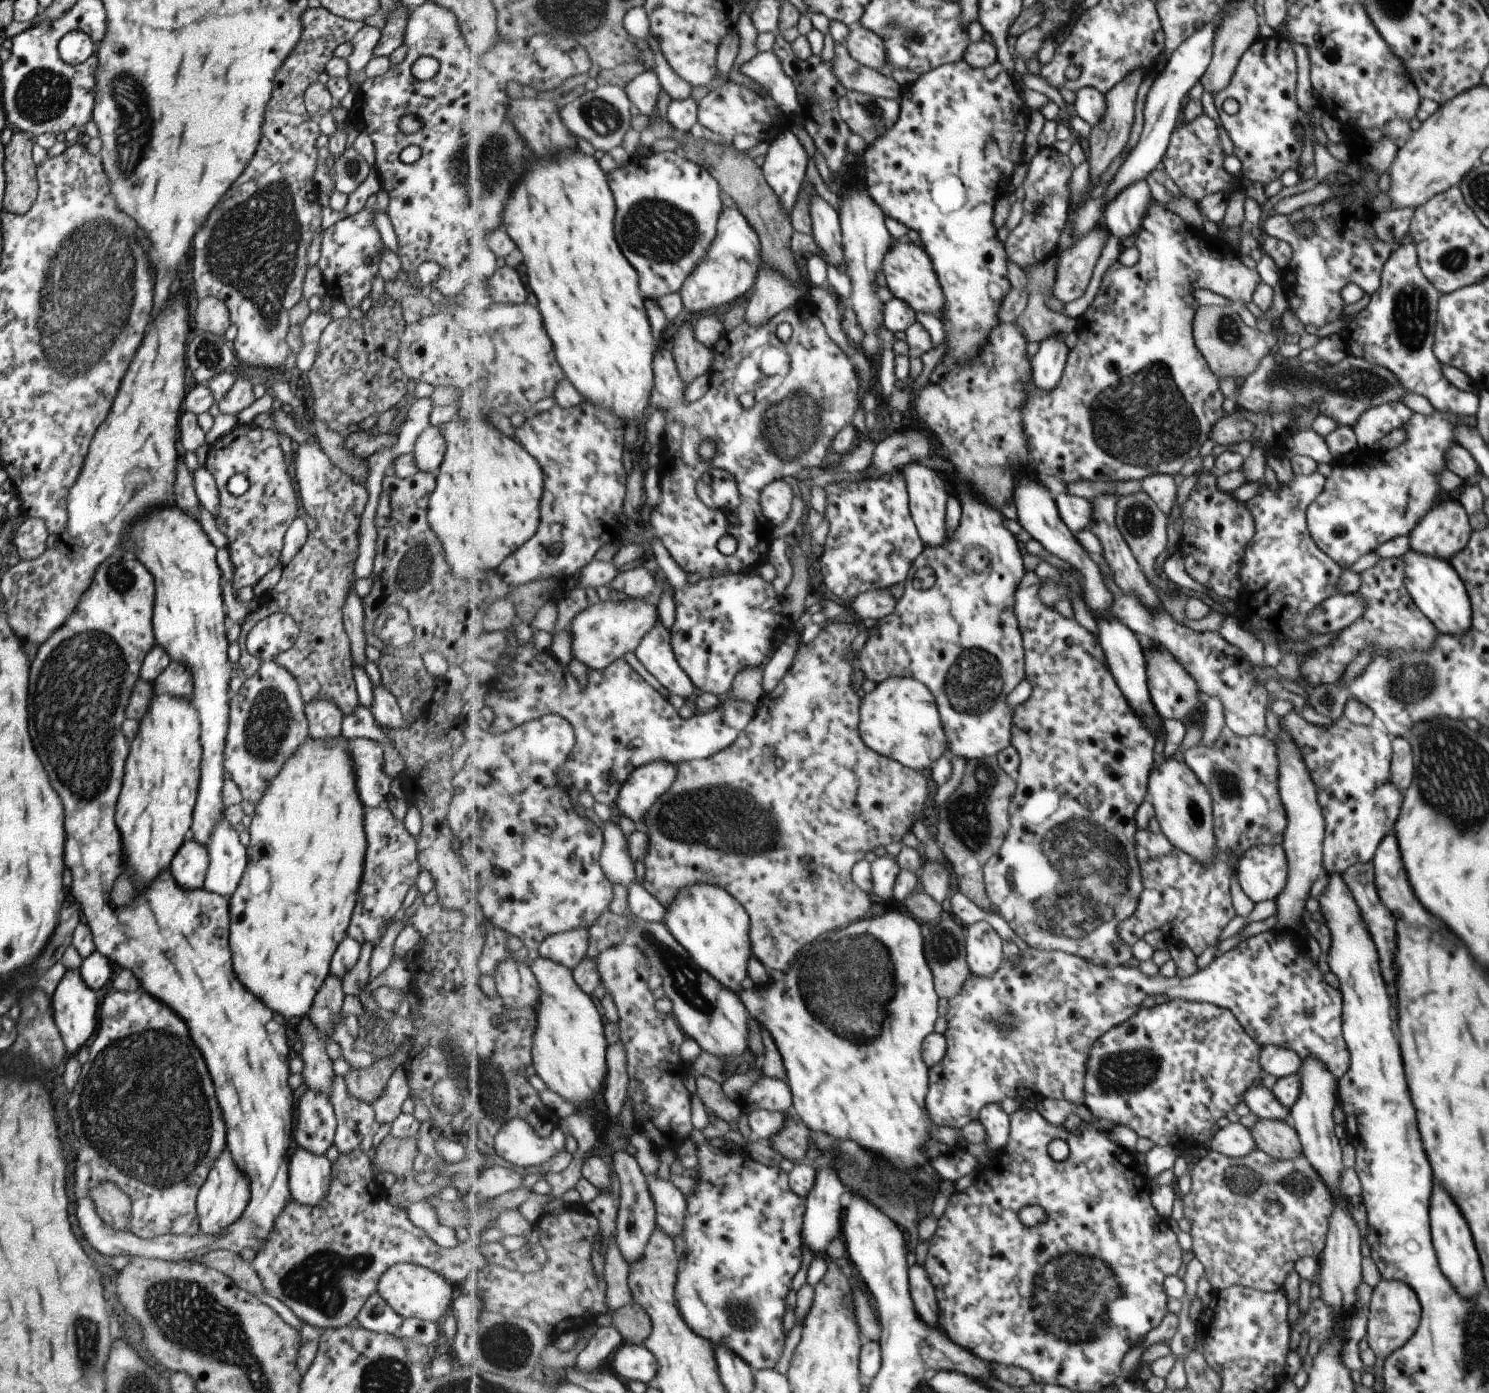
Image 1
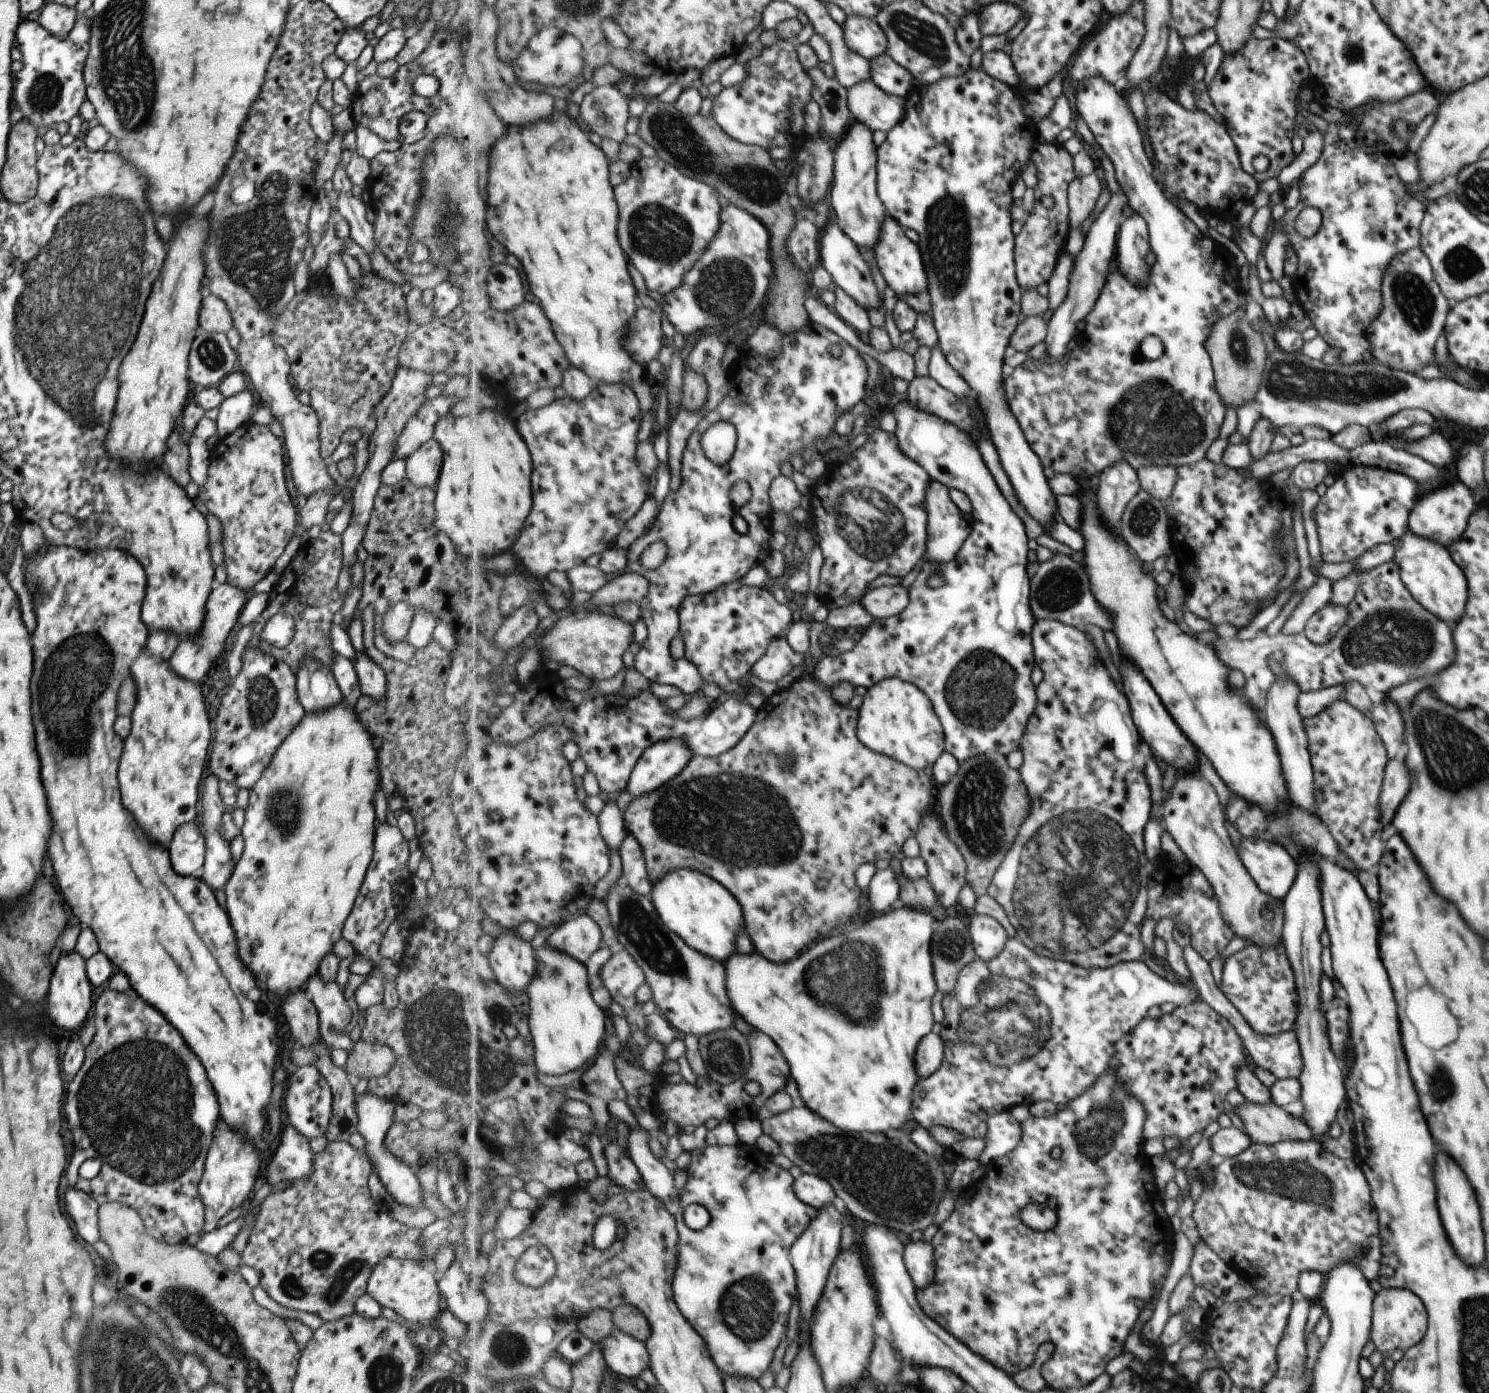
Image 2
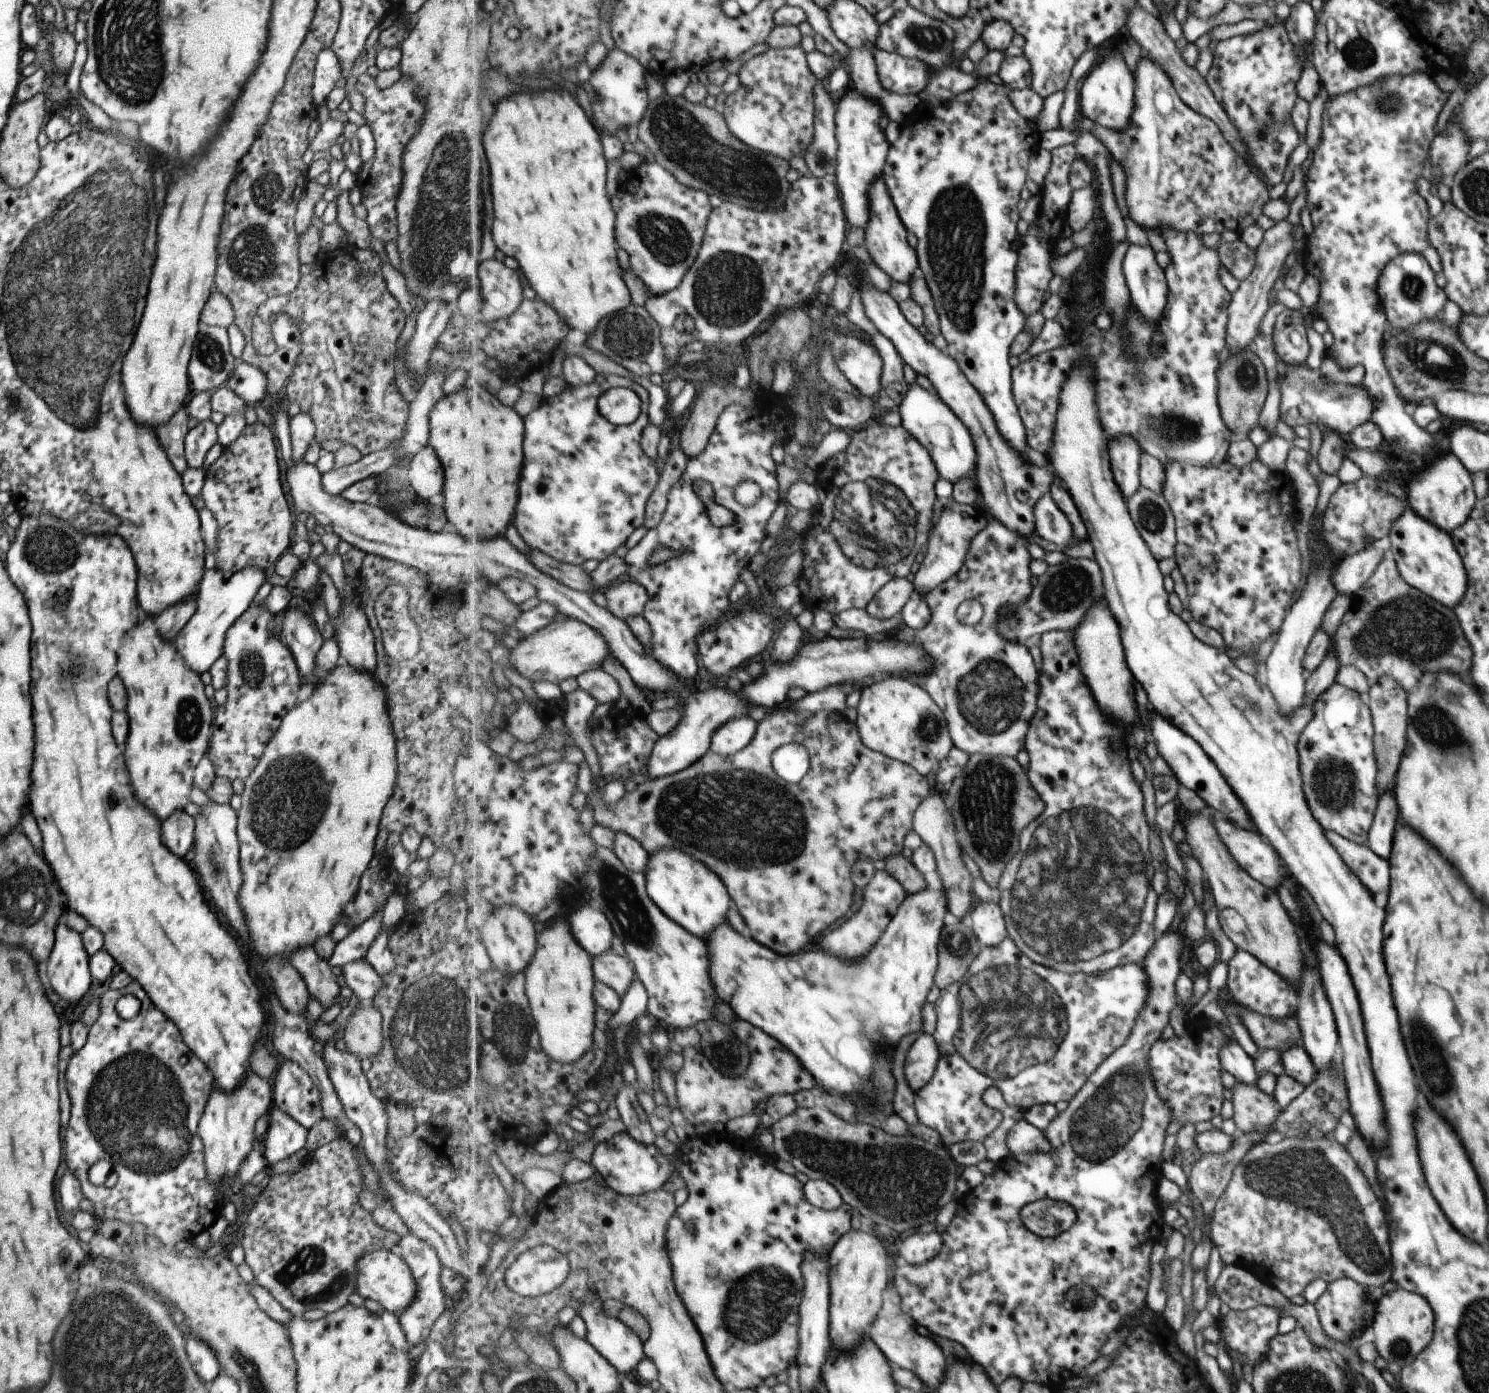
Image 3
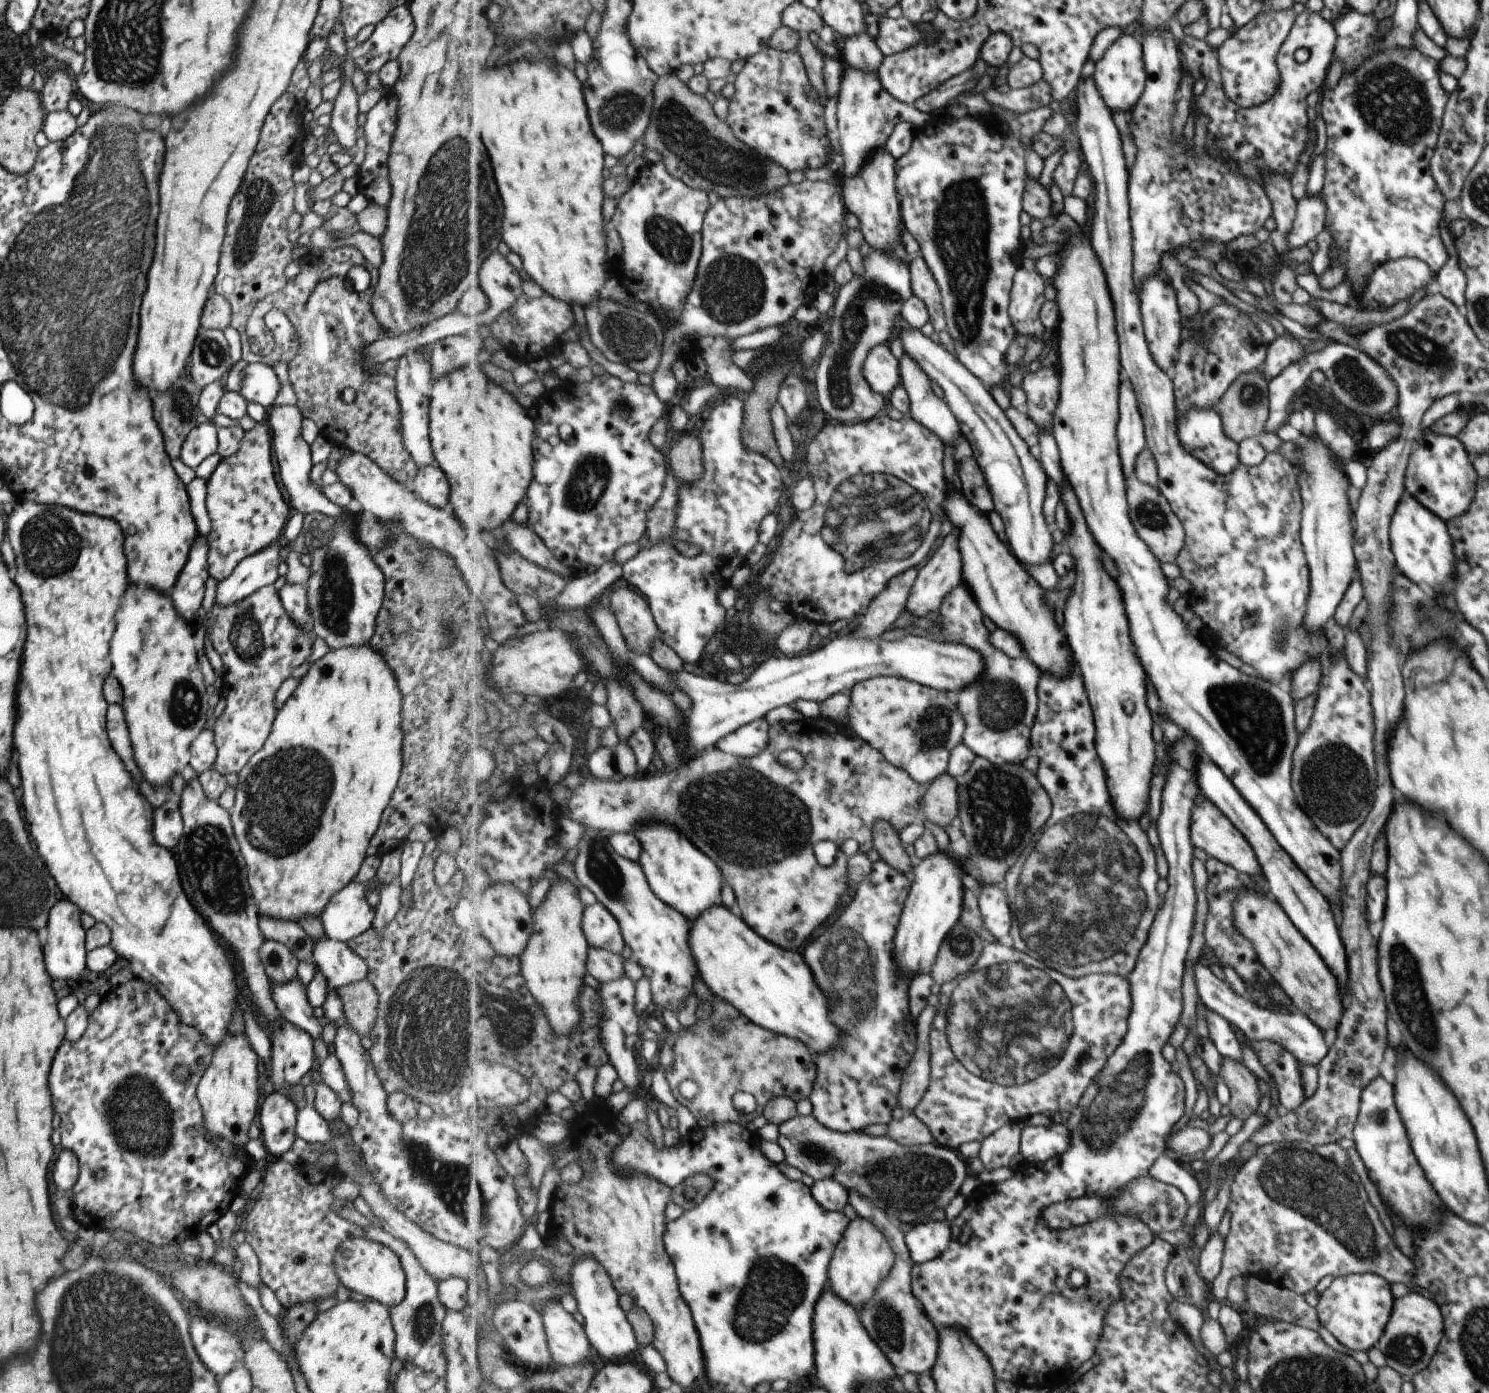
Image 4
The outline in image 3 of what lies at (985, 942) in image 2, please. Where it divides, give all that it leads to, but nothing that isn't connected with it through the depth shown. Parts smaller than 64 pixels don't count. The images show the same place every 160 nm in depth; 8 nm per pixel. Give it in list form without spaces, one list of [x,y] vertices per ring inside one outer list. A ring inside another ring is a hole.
[[[981,902],[971,912],[970,918],[972,929],[983,946],[997,946],[1009,936],[1006,916],[999,902]]]

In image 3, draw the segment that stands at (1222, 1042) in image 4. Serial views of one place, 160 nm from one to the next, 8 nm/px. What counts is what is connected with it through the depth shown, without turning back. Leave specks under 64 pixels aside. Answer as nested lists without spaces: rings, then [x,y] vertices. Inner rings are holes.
[[[1227,1039],[1227,1043],[1219,1052],[1219,1057],[1221,1066],[1235,1081],[1256,1086],[1258,1073],[1255,1073],[1253,1058],[1241,1049],[1234,1039]]]

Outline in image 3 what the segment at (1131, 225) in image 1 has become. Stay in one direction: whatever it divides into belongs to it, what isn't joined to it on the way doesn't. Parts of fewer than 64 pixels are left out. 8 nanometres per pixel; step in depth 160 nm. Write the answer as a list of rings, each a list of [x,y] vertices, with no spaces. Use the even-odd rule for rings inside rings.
[[[1130,244],[1123,268],[1132,294],[1132,306],[1149,325],[1156,323],[1167,309],[1168,284],[1149,246]]]

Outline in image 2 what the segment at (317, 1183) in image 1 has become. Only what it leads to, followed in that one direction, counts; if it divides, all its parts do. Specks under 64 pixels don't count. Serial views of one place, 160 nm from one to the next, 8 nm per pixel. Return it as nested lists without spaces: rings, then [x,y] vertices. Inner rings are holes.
[[[289,1123],[282,1126],[279,1143],[266,1168],[266,1182],[275,1184],[279,1179],[306,1179],[312,1169],[313,1153],[308,1140]]]

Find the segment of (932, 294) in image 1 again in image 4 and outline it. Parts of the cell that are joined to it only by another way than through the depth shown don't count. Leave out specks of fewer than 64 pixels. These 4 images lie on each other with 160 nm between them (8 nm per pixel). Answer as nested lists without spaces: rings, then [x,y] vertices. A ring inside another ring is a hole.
[[[881,147],[859,175],[843,182],[842,192],[846,208],[858,218],[859,229],[873,249],[889,251],[900,259],[907,256],[901,235],[905,231],[900,197],[896,187],[896,162],[898,160],[885,147]]]

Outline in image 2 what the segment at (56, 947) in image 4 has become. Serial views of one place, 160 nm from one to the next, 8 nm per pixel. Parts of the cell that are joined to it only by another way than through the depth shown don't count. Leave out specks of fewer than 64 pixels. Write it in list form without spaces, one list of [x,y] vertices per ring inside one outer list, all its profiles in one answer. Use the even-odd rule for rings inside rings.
[[[74,950],[66,955],[61,955],[52,969],[49,992],[47,992],[47,1014],[51,1016],[53,1024],[57,1024],[63,1030],[71,1030],[71,1033],[75,1036],[85,1020],[91,1015],[92,988],[86,977],[85,960]]]

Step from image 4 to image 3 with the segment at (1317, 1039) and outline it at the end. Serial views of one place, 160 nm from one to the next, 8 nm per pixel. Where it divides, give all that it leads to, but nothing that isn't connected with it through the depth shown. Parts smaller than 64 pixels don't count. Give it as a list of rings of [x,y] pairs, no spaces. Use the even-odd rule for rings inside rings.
[[[1229,990],[1228,991],[1228,996],[1227,998],[1223,997],[1223,995],[1219,995],[1216,998],[1216,1002],[1219,1006],[1219,1008],[1221,1008],[1221,1006],[1223,1006],[1223,1004],[1225,1004],[1225,1002],[1229,1002],[1229,1004],[1231,1004],[1233,1006],[1233,1008],[1235,1008],[1235,1010],[1237,1010],[1238,1014],[1239,1014],[1239,1018],[1241,1019],[1241,1024],[1245,1027],[1245,1030],[1247,1030],[1247,1034],[1249,1034],[1251,1040],[1254,1042],[1255,1046],[1257,1046],[1259,1049],[1267,1049],[1267,1048],[1273,1048],[1273,1050],[1279,1050],[1280,1052],[1283,1052],[1284,1050],[1290,1049],[1291,1047],[1295,1047],[1297,1045],[1301,1046],[1299,1040],[1300,1040],[1300,1030],[1296,1021],[1295,1017],[1289,1017],[1289,1018],[1285,1018],[1285,1019],[1271,1019],[1271,1018],[1265,1018],[1261,1013],[1256,1013],[1255,1011],[1251,1011],[1249,1010],[1247,1007],[1242,1007],[1237,1001],[1234,1001],[1231,998],[1231,994],[1229,994]]]

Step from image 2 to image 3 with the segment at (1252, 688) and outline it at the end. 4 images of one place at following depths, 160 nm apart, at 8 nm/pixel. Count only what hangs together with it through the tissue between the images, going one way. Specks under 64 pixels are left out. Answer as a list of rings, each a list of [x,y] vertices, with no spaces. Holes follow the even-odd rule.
[[[1386,553],[1379,561],[1371,576],[1363,583],[1363,586],[1354,592],[1348,610],[1341,617],[1340,625],[1334,630],[1332,636],[1333,649],[1338,664],[1349,665],[1349,654],[1359,652],[1367,656],[1381,656],[1383,652],[1391,654],[1403,654],[1419,672],[1437,672],[1437,670],[1451,670],[1463,676],[1465,681],[1470,680],[1470,668],[1472,667],[1472,649],[1468,640],[1464,637],[1464,631],[1460,628],[1456,613],[1445,605],[1439,604],[1432,597],[1419,592],[1409,585],[1396,568],[1396,561],[1391,554]]]

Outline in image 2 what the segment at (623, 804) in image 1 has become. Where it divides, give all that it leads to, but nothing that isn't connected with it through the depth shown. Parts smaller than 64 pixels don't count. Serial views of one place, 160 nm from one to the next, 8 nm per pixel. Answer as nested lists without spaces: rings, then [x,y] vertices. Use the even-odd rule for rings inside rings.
[[[667,739],[653,743],[632,772],[627,791],[632,798],[656,791],[680,775],[693,757],[693,749],[685,739]]]

